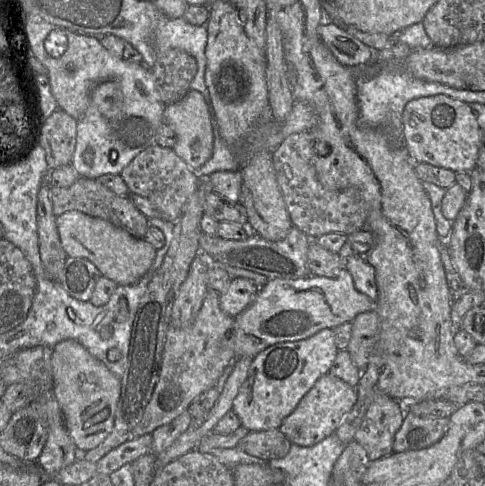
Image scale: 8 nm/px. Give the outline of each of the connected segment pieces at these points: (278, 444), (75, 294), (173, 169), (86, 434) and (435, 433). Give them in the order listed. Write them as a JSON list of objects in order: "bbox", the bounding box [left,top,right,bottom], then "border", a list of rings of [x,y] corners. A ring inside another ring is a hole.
[{"bbox":[238,430,291,462],"border":[[[267,430],[249,432],[239,442],[238,448],[253,457],[268,462],[284,458],[288,454],[291,444],[279,430]]]},{"bbox":[59,256,101,301],"border":[[[67,256],[59,275],[59,283],[73,298],[89,301],[101,273],[85,258]]]},{"bbox":[120,144,197,223],"border":[[[154,144],[140,152],[120,173],[130,192],[148,199],[161,213],[161,218],[175,223],[185,203],[197,190],[195,171],[175,153],[173,148]]]},{"bbox":[52,339,120,453],"border":[[[67,339],[53,347],[52,394],[61,408],[65,426],[80,453],[101,444],[113,429],[120,397],[120,380],[79,342]]]},{"bbox":[393,411,449,453],"border":[[[406,411],[393,440],[394,453],[421,450],[438,442],[447,432],[449,417],[422,418]]]}]

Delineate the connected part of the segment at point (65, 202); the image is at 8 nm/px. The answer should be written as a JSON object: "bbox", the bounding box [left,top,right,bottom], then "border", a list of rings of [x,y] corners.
{"bbox":[49,176,148,239],"border":[[[80,176],[68,187],[50,186],[49,197],[55,216],[72,210],[79,211],[92,217],[107,220],[137,239],[143,239],[148,228],[148,218],[136,208],[128,196],[116,195],[96,179]]]}

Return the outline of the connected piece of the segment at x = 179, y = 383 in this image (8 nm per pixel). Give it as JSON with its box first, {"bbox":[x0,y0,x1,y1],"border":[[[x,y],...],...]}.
{"bbox":[131,290,236,438],"border":[[[208,290],[201,309],[186,327],[170,326],[166,333],[158,382],[131,438],[152,434],[185,412],[196,398],[216,386],[225,368],[236,359],[234,318],[220,307],[220,294]]]}

